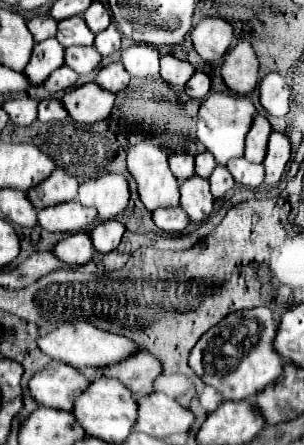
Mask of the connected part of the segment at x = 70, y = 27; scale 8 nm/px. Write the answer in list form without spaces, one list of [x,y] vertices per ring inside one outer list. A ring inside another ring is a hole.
[[[69,17],[59,21],[57,25],[57,35],[55,39],[63,45],[63,47],[71,47],[71,45],[91,45],[95,39],[95,33],[91,33],[83,21],[83,17]]]

